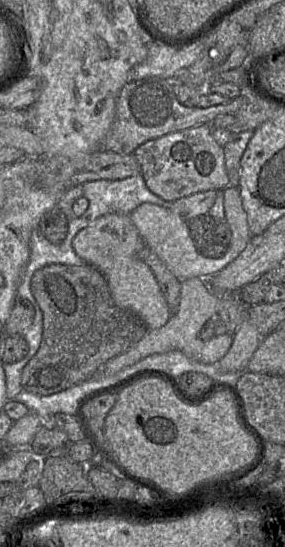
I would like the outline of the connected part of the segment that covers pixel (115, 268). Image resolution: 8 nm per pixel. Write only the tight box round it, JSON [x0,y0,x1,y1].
[72,213,171,329]

